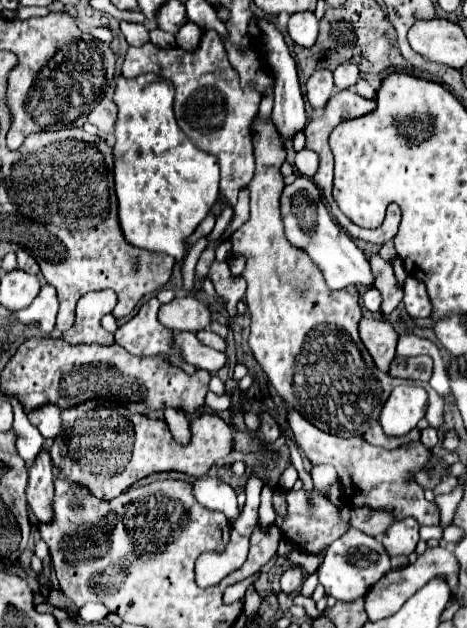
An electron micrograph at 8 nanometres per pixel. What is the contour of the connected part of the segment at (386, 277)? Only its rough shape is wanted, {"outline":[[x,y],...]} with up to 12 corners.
{"outline":[[371,256],[381,312],[391,314],[403,300],[391,262]]}

